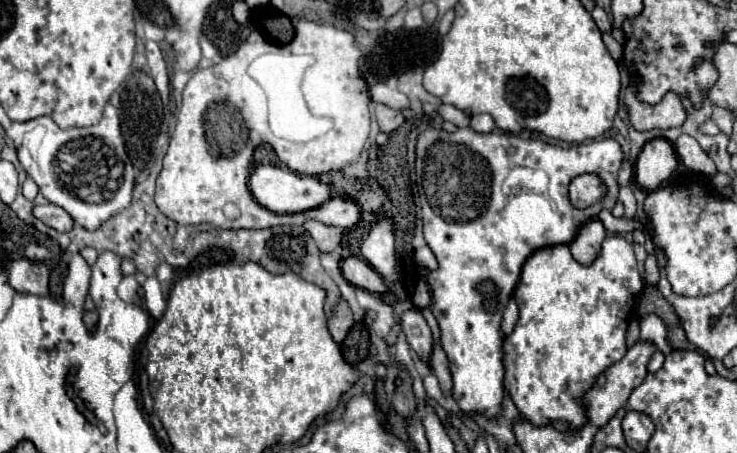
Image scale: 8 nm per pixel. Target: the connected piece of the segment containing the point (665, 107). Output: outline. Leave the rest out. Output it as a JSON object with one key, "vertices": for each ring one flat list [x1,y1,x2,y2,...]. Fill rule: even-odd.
{"vertices":[[632,86,626,88,626,96,624,96,626,108,628,108,628,120,630,126,636,128,638,132,646,132,646,130,654,130,654,128,676,128,682,126,686,120,686,112,682,108,680,96,674,92,668,92,660,104,650,106,644,102,638,102,634,96]]}

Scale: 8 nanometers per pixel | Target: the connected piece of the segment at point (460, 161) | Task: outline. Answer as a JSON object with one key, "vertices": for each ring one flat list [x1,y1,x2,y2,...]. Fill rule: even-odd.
{"vertices":[[428,126,416,138,416,186,420,194,422,222,424,222,424,238,430,250,438,260,438,268,428,272,428,284,432,290,432,312,442,330,442,348,450,362,452,372,452,398,460,406,462,412,484,414,486,418,498,418,502,412,502,402,506,396,504,390,504,366,502,366,502,314,506,304,512,298,512,292,518,284,522,264,526,258,542,248,554,244,568,244,574,240,578,226,596,218,600,210,612,210,618,202,618,170,624,160,622,146,614,138,594,140,586,144,574,144,570,148,560,148,554,144,546,144,542,140,520,138,514,134,498,132,498,134,476,134,470,128,458,128,454,132,438,130],[516,166,540,168,550,176,548,194,552,196,552,208,548,214,540,214,534,218,524,218,524,202,512,202,502,192,502,182,508,172],[596,172,602,182,608,186,608,196,584,210,578,210,570,204,568,184,574,176]]}

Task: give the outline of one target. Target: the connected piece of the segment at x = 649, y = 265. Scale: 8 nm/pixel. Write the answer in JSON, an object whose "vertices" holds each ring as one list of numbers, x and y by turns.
{"vertices":[[648,256,644,262,644,282,646,286,652,286,658,282,658,264,654,256]]}

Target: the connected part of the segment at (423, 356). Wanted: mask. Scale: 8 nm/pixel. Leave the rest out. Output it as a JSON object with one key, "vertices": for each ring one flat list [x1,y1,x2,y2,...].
{"vertices":[[416,308,402,314,402,330,404,330,412,350,418,354,418,358,430,366,432,332,430,332,426,320,422,318,422,314]]}

